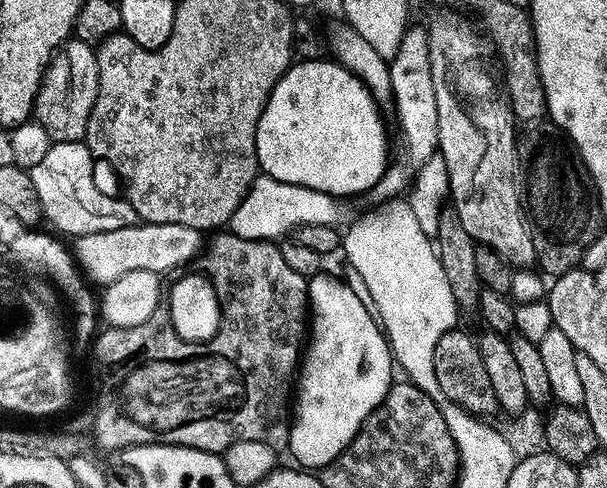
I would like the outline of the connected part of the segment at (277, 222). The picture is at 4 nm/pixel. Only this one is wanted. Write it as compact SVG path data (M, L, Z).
M263 173L257 174L256 180L250 185L246 194L242 197L240 204L236 209L234 209L234 213L232 214L232 222L230 224L230 231L237 235L240 238L248 238L248 239L267 239L269 241L279 240L281 237L279 235L284 235L287 233L295 232L298 227L305 227L306 225L330 225L334 228L339 228L341 226L340 222L343 221L344 218L348 215L348 207L347 202L341 201L335 195L327 195L326 193L322 193L318 189L310 189L309 187L303 187L302 185L290 185L286 181L278 181L274 177L270 177L269 175L265 175Z

